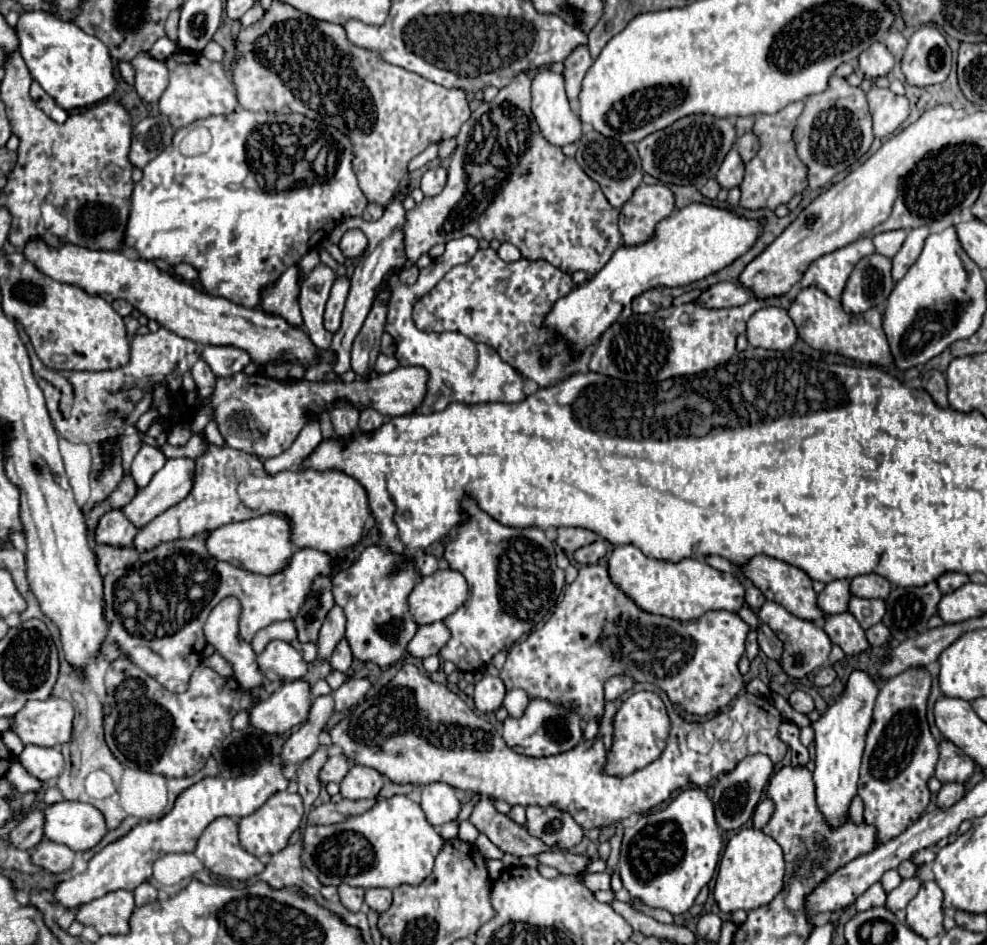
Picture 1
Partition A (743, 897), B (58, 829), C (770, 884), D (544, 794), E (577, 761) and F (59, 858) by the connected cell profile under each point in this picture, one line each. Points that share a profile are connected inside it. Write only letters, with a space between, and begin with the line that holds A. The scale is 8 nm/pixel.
A C
B
D E
F

